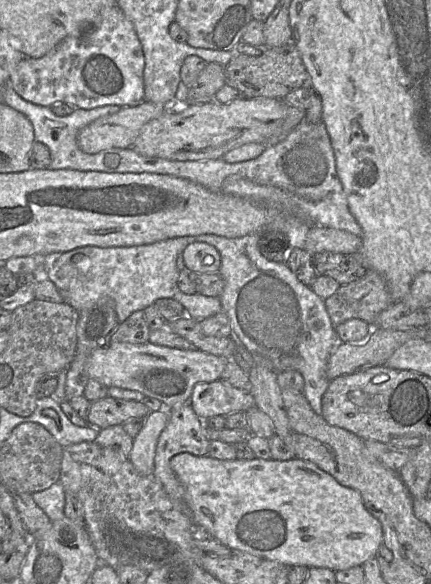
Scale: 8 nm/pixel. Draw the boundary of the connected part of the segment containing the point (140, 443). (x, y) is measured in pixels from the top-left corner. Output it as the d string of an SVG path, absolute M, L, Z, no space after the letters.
M150 412L141 431L133 440L129 460L143 476L153 475L154 458L159 436L168 423L168 412Z

